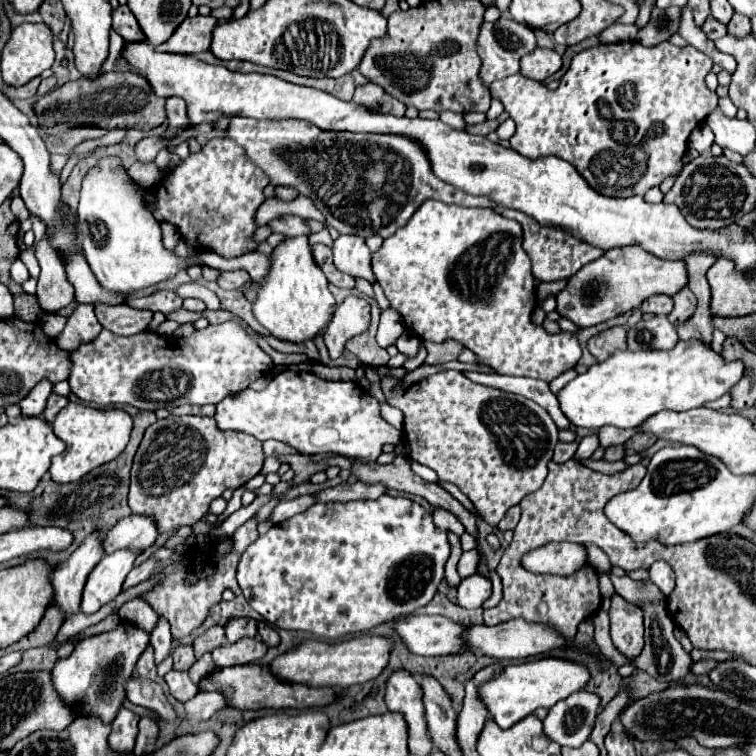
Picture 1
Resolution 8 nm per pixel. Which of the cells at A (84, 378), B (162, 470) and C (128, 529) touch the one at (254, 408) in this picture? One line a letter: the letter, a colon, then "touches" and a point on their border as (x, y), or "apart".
A: touches (231, 394)
B: touches (235, 431)
C: apart

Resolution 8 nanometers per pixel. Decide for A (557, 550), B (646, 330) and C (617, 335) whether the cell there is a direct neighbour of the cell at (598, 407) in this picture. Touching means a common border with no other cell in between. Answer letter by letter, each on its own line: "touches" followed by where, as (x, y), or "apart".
A: apart
B: touches (653, 349)
C: touches (612, 353)

